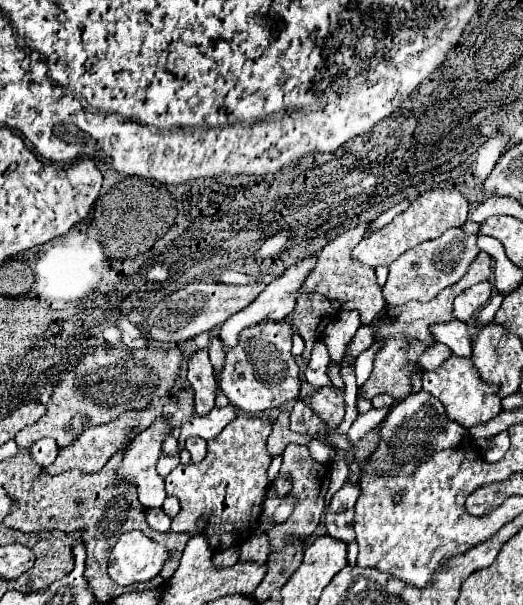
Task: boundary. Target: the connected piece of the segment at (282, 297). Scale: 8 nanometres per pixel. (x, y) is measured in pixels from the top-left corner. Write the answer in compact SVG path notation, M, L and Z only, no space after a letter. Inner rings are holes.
M306 256L304 260L292 264L280 278L276 278L272 284L268 284L268 286L258 294L258 298L256 298L250 306L246 306L244 310L240 310L238 314L234 314L232 318L228 318L228 320L222 324L222 328L220 328L220 338L222 338L224 346L228 346L228 348L230 348L230 346L236 346L238 334L240 334L244 328L248 328L248 326L254 326L254 324L266 322L266 320L284 320L284 318L294 310L296 298L298 298L298 290L300 290L300 286L304 284L304 280L308 278L308 274L312 272L312 268L316 266L316 260L318 260L316 256Z

